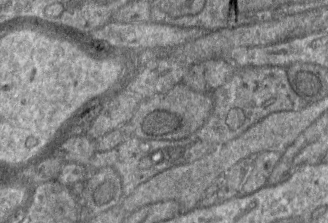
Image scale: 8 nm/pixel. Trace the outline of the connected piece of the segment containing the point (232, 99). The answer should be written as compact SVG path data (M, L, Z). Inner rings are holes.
M278 66L247 67L238 69L236 73L222 86L212 93L213 108L205 123L194 133L178 140L149 140L131 136L116 147L108 151L96 151L85 167L87 178L91 173L103 167L112 167L122 181L123 196L130 195L140 184L146 182L156 174L171 167L194 162L208 153L220 148L225 143L240 136L249 127L266 116L280 111L299 111L310 103L301 98L292 88L287 74L287 69Z

